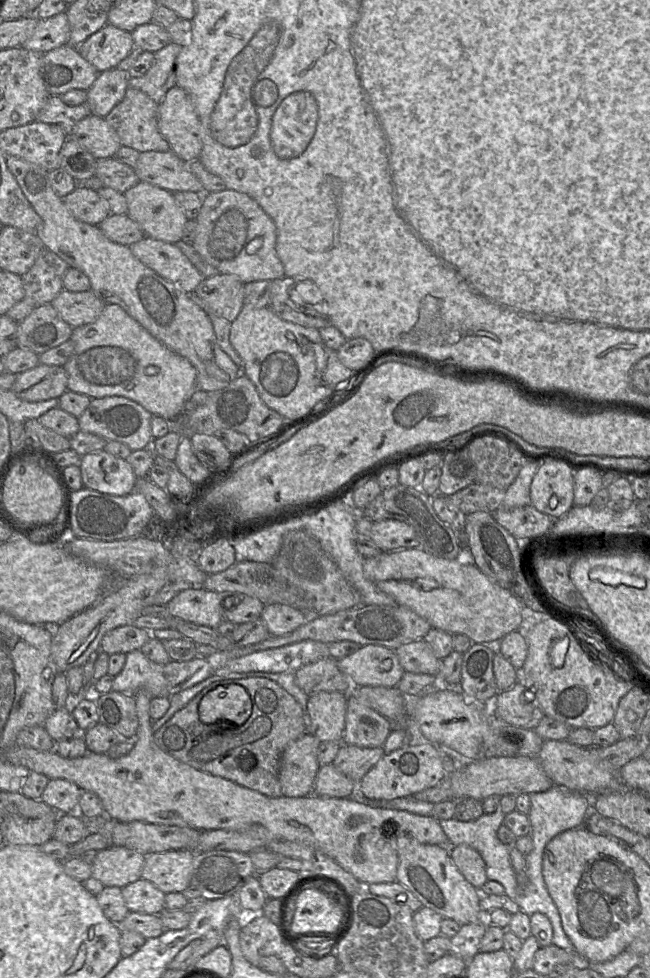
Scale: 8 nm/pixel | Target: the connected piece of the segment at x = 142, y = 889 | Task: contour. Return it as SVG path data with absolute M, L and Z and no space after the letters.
M142 878L123 887L122 895L130 912L159 915L165 909L166 894Z

